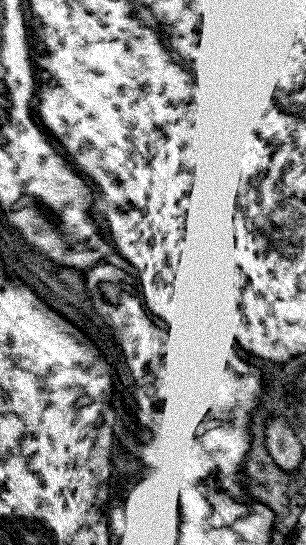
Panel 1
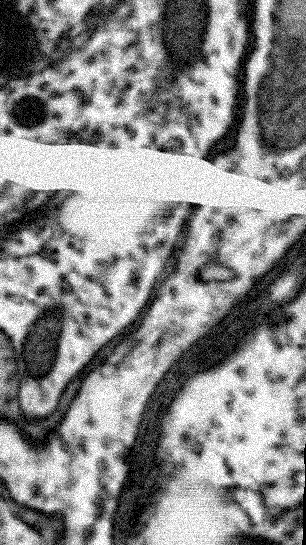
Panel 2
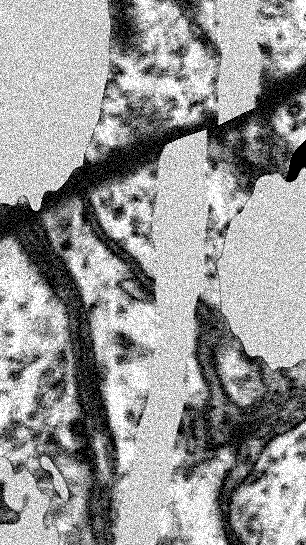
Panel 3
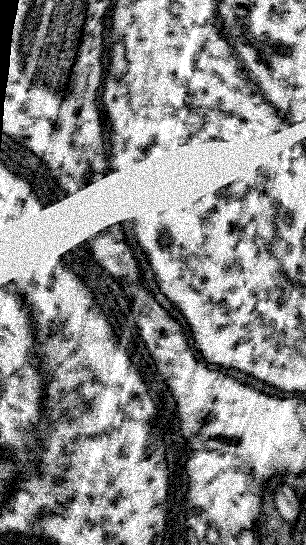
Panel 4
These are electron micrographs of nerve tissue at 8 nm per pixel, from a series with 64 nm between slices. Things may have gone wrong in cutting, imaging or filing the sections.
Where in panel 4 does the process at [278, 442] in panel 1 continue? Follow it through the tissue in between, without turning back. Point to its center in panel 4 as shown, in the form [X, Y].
[287, 503]

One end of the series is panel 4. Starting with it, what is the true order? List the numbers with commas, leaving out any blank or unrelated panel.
4, 1, 3, 2

